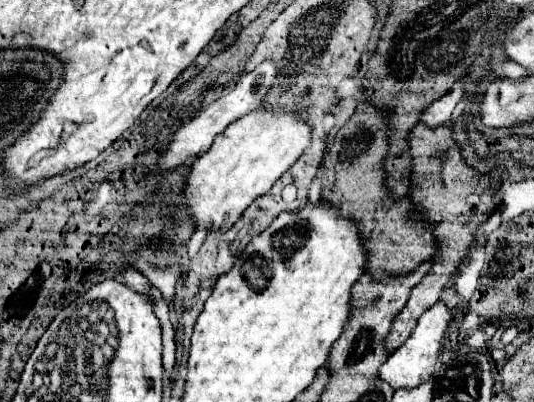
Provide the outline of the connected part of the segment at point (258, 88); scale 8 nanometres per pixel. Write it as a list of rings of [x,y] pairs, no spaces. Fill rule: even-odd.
[[[265,60],[265,62],[259,64],[259,68],[255,68],[253,72],[243,74],[243,76],[239,78],[239,82],[237,82],[229,92],[225,92],[221,98],[217,98],[217,100],[215,100],[213,104],[209,104],[207,108],[199,110],[199,112],[193,116],[193,120],[185,122],[185,124],[175,132],[169,150],[159,158],[157,170],[165,172],[165,170],[169,170],[169,168],[179,166],[181,162],[185,162],[185,160],[191,158],[191,156],[199,156],[199,154],[207,152],[207,148],[213,144],[213,140],[215,140],[217,134],[221,134],[229,124],[233,124],[235,120],[239,120],[239,118],[245,116],[247,112],[251,112],[251,110],[255,110],[255,108],[261,106],[263,98],[267,96],[269,88],[275,84],[277,76],[279,76],[279,72],[277,72],[277,66],[275,66],[275,60]]]

